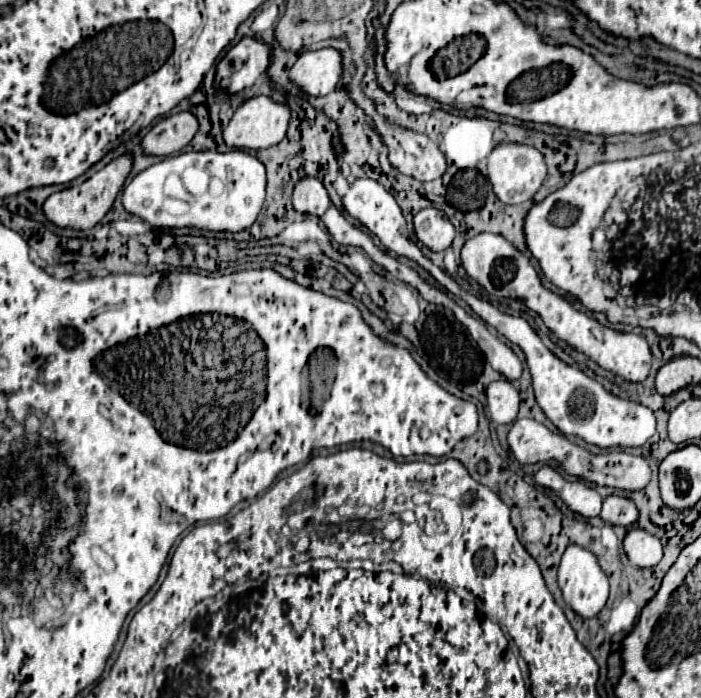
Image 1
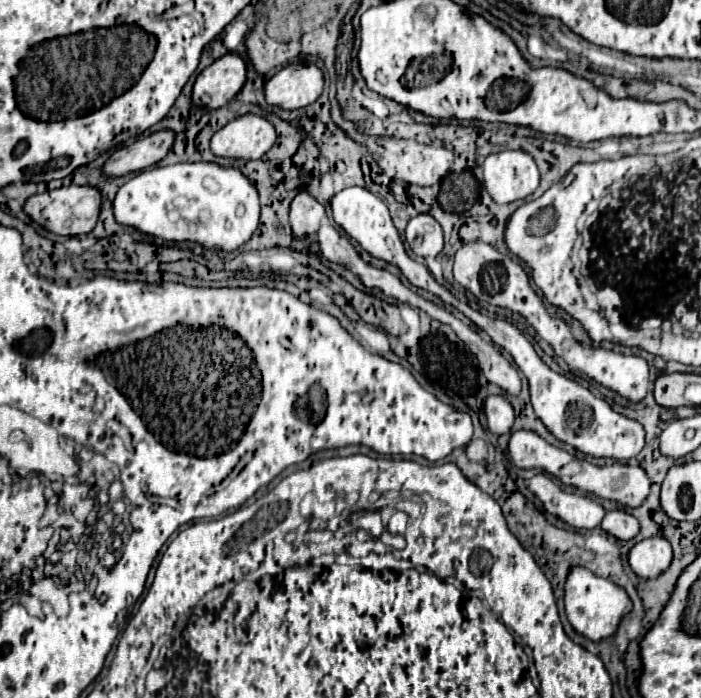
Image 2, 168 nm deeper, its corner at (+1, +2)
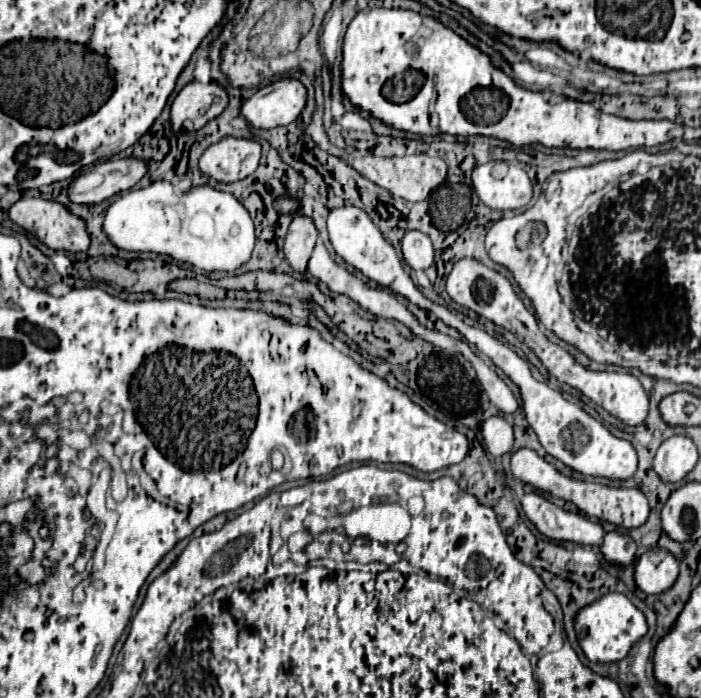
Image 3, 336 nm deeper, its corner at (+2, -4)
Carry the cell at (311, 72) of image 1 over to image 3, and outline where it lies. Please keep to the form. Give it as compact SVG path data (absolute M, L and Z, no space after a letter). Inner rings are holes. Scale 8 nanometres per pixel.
M279 79L261 87L241 105L241 117L257 129L273 129L293 123L305 107L307 89L297 79Z

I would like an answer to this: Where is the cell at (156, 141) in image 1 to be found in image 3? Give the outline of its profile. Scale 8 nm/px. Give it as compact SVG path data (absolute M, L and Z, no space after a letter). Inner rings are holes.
M131 157L101 161L75 177L67 189L67 195L73 203L95 205L117 193L129 191L143 179L145 173L147 163L143 163L141 159Z

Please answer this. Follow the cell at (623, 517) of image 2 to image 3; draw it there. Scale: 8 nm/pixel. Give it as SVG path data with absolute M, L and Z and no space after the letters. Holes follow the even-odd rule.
M617 531L607 533L601 545L601 553L605 561L615 567L629 567L635 561L635 551L637 551L635 541L629 535Z

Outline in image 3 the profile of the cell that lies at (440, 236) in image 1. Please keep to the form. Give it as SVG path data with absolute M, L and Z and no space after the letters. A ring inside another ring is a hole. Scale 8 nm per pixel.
M409 231L401 239L401 251L403 251L403 261L419 271L419 269L429 269L433 265L433 245L429 237L421 231Z

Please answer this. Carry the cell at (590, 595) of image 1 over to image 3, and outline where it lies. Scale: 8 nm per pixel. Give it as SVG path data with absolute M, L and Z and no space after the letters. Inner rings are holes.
M607 593L577 613L575 631L579 645L591 663L617 663L627 657L633 643L645 637L647 621L645 615L623 593Z

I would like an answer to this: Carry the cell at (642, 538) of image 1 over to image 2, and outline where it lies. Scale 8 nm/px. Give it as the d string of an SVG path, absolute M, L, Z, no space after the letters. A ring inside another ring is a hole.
M664 537L642 539L630 549L628 555L632 571L642 579L658 577L658 573L668 569L670 561L672 561L672 549Z

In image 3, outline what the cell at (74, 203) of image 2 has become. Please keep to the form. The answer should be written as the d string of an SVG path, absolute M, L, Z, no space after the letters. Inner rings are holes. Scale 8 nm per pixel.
M23 197L17 203L9 207L9 219L23 227L25 231L33 233L43 245L55 251L67 251L67 253L81 253L89 249L89 235L85 231L85 223L69 213L61 203L57 201L47 201L47 199L37 199L37 197Z

